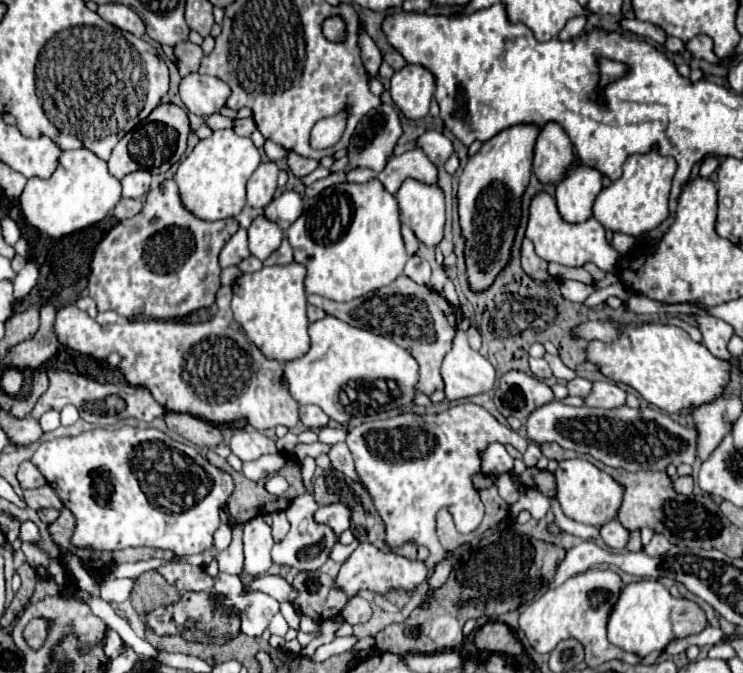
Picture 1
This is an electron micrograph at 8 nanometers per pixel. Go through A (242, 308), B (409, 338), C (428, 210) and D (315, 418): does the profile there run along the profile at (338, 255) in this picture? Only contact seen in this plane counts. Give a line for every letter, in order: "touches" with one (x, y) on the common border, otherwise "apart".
A: touches (305, 275)
B: touches (361, 295)
C: touches (398, 208)
D: apart

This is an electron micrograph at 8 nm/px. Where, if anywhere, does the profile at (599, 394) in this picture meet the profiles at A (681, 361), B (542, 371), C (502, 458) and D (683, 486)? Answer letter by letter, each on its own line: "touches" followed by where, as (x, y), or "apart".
A: touches (617, 383)
B: apart
C: apart
D: apart

